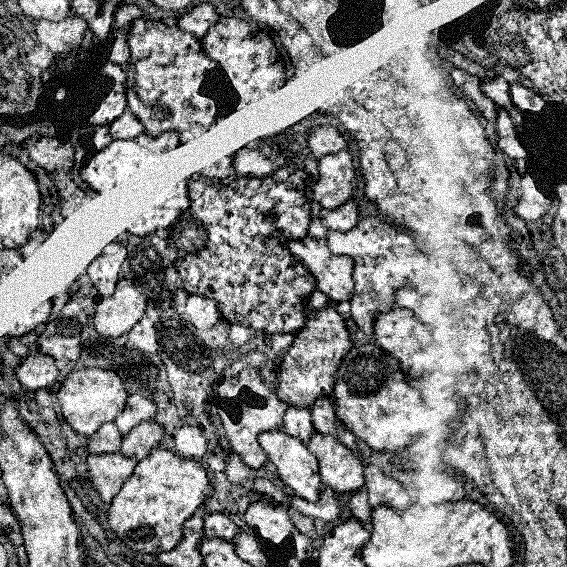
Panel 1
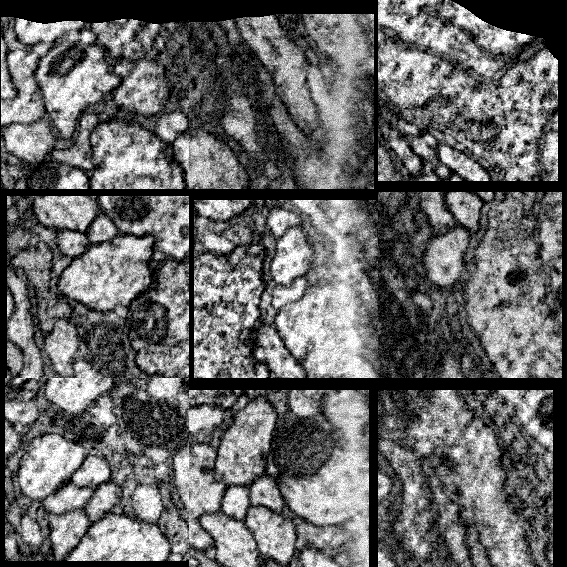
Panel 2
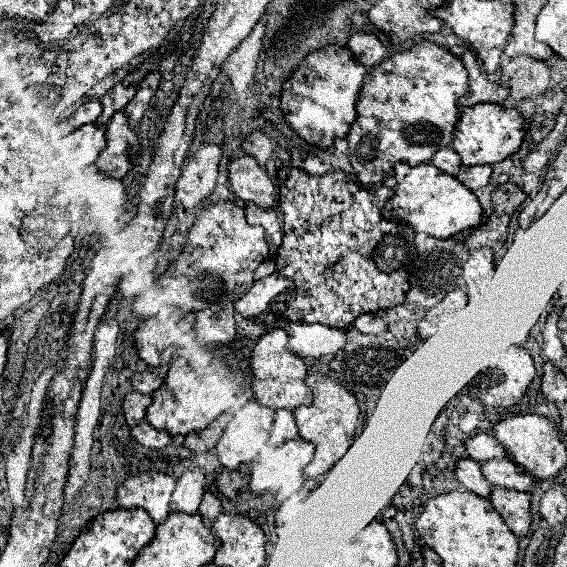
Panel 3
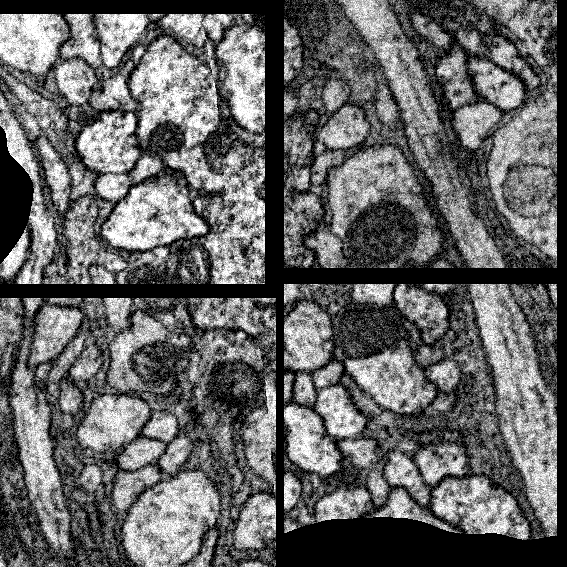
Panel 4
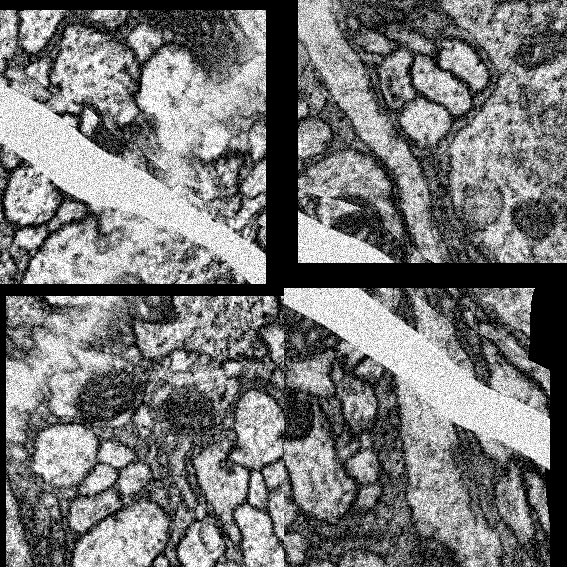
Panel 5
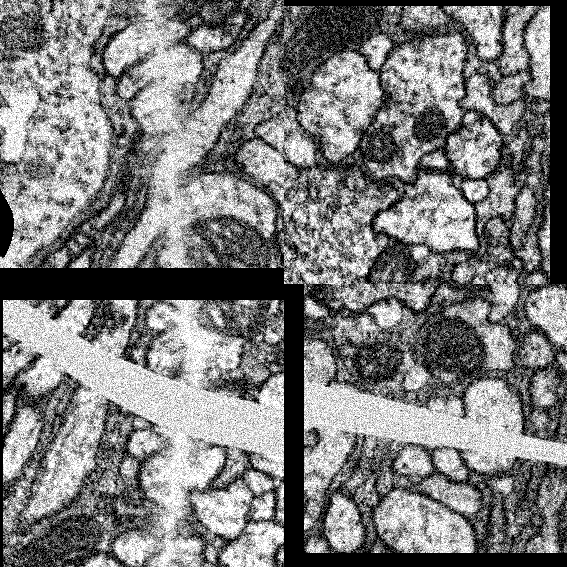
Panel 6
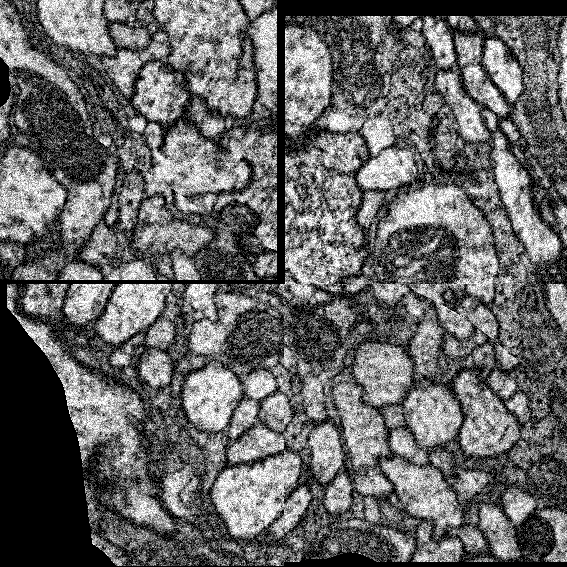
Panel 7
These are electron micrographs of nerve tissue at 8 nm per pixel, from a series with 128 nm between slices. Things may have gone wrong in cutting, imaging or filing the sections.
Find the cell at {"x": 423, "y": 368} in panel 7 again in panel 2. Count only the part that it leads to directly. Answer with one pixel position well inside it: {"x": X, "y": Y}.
{"x": 322, "y": 538}

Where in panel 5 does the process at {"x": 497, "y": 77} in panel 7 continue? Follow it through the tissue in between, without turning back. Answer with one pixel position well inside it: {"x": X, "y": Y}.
{"x": 455, "y": 57}

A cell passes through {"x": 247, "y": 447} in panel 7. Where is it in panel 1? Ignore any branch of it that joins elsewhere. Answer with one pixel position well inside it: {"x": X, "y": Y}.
{"x": 108, "y": 472}

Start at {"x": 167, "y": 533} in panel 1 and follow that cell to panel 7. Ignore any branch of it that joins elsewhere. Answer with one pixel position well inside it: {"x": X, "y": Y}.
{"x": 249, "y": 498}

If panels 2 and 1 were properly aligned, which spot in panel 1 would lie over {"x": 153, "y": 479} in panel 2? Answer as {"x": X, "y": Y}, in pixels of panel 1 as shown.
{"x": 207, "y": 417}

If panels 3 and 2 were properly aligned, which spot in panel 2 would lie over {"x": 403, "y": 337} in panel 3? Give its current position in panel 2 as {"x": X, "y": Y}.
{"x": 142, "y": 397}

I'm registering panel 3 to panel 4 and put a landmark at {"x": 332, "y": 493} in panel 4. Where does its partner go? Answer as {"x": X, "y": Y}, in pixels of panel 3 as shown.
{"x": 242, "y": 522}

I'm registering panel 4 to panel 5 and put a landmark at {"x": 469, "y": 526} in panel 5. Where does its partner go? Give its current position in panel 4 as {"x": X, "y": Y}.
{"x": 549, "y": 440}

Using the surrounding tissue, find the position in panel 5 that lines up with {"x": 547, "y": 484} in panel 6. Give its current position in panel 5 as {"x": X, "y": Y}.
{"x": 16, "y": 496}

